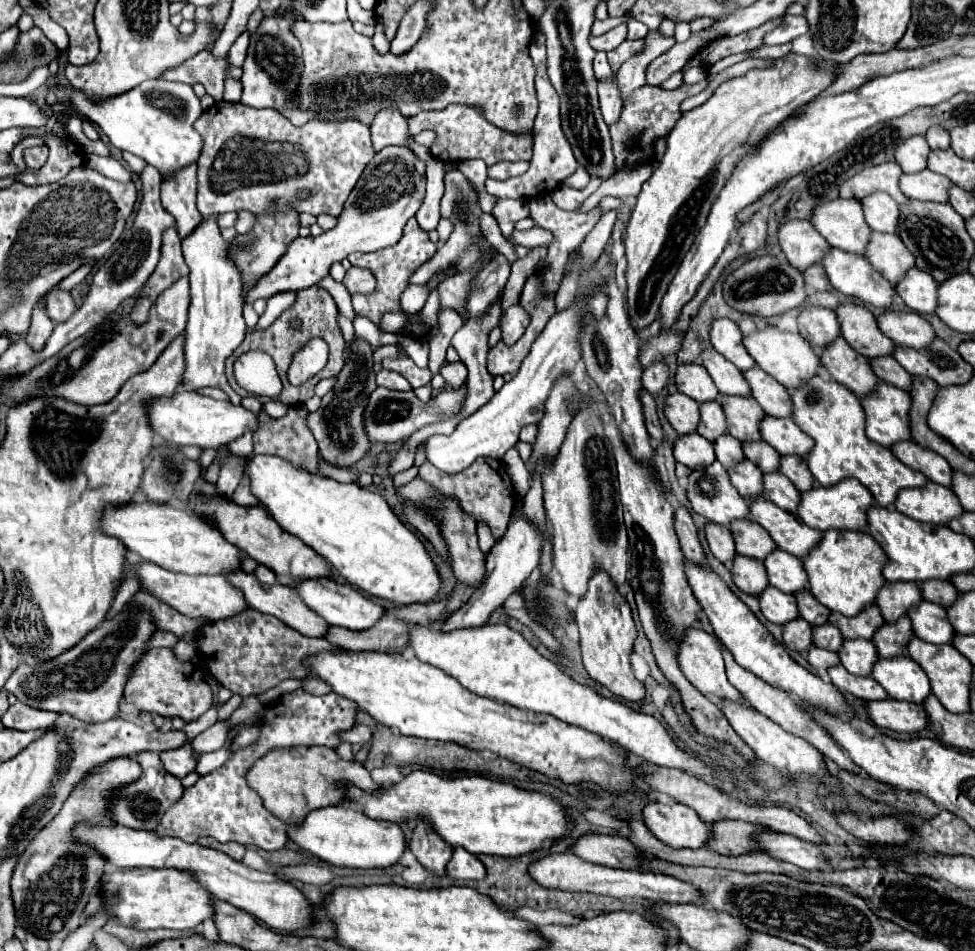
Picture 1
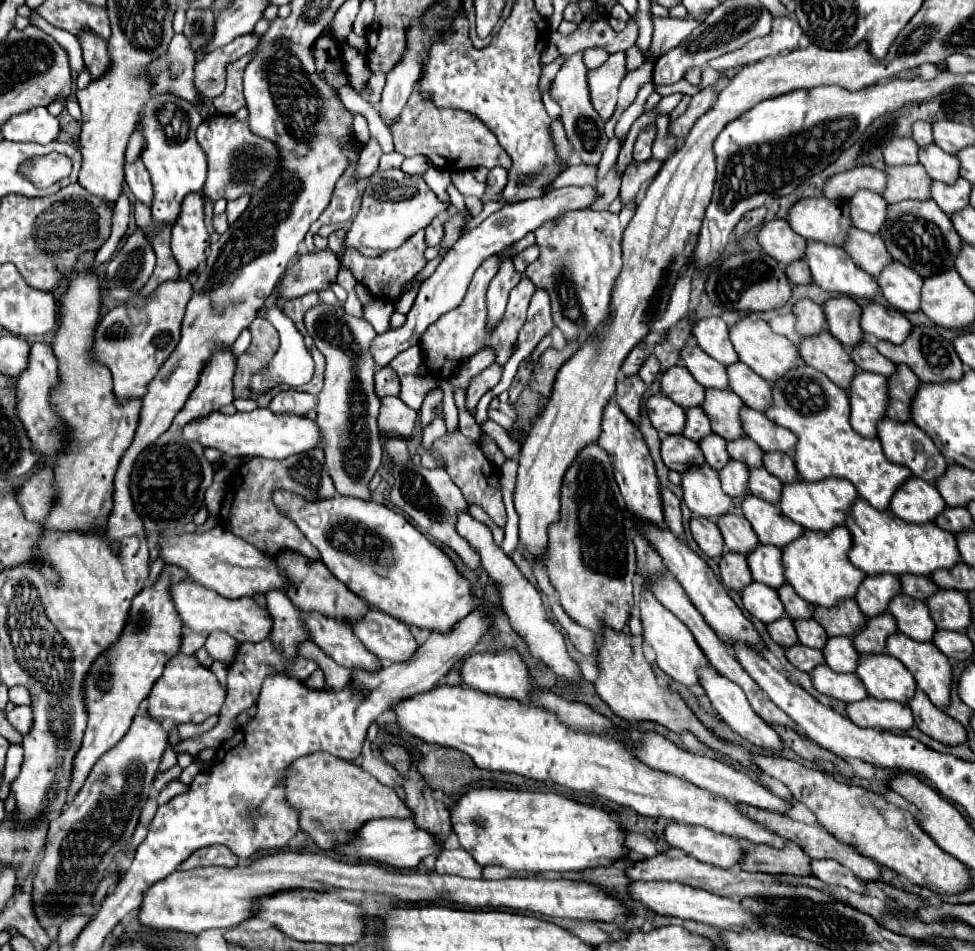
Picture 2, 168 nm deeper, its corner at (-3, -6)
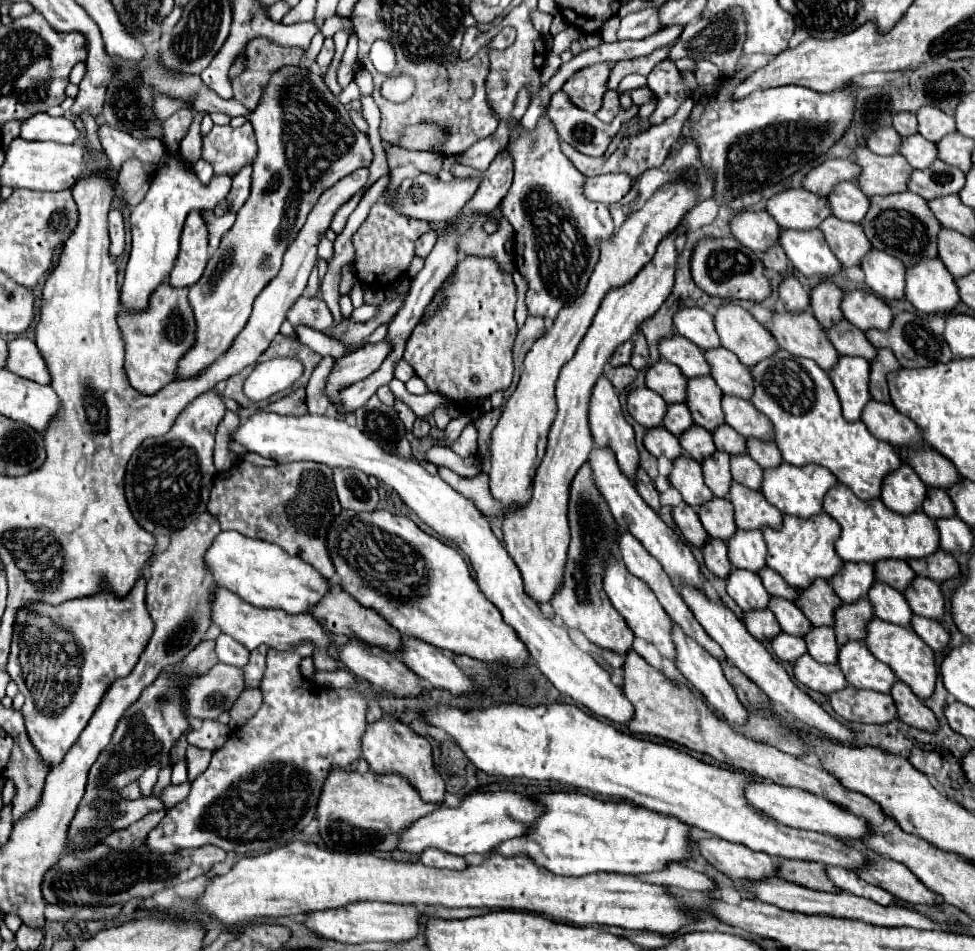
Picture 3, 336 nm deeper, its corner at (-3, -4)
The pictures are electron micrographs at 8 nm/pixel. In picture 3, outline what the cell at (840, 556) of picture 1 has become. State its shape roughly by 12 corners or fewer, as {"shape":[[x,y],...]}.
{"shape":[[826,512],[762,530],[768,568],[796,590],[832,580],[840,526]]}

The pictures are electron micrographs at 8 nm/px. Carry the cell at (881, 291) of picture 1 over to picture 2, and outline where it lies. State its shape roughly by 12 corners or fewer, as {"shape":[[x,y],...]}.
{"shape":[[806,240],[812,282],[826,292],[870,298],[876,280],[840,246]]}

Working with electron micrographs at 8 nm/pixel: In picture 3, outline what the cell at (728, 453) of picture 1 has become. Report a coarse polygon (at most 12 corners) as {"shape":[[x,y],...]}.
{"shape":[[696,424],[680,444],[698,462],[716,452],[712,434]]}

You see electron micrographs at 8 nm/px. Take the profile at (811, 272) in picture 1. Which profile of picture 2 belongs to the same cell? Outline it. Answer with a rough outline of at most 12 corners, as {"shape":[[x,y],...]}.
{"shape":[[804,260],[784,268],[792,284],[810,284],[812,276]]}

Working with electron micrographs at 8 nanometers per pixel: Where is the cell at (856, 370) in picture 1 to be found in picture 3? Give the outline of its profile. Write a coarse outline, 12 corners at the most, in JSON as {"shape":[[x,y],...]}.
{"shape":[[810,310],[776,312],[774,330],[790,354],[826,372],[840,354]]}

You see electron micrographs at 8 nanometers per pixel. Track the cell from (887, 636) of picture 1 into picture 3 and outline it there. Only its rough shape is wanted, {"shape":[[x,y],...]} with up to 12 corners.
{"shape":[[868,598],[836,610],[838,644],[864,642],[874,608]]}

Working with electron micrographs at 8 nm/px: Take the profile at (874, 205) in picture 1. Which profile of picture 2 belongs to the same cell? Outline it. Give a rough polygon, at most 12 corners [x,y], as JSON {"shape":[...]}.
{"shape":[[870,190],[848,200],[852,224],[876,234],[886,222],[888,202]]}

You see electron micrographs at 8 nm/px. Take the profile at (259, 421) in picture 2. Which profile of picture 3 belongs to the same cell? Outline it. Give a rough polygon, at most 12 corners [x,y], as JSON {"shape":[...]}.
{"shape":[[256,412],[232,440],[278,464],[356,468],[468,556],[534,664],[596,716],[622,688],[526,594],[474,502],[330,416]]}

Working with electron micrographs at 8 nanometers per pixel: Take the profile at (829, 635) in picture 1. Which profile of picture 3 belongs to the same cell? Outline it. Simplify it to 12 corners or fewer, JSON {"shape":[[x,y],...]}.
{"shape":[[772,598],[768,608],[784,632],[806,636],[810,620],[794,602]]}

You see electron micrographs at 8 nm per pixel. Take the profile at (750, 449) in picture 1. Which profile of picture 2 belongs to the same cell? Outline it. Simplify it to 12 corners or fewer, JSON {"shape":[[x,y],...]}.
{"shape":[[748,436],[726,446],[732,460],[762,466],[762,450]]}

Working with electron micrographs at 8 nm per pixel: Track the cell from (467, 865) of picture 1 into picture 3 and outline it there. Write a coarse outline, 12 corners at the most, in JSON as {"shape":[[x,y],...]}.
{"shape":[[424,850],[420,860],[426,866],[466,870],[464,856],[440,850]]}

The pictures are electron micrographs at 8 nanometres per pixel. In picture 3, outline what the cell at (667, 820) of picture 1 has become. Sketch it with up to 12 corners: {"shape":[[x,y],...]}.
{"shape":[[712,836],[696,848],[734,882],[776,874],[778,858]]}

